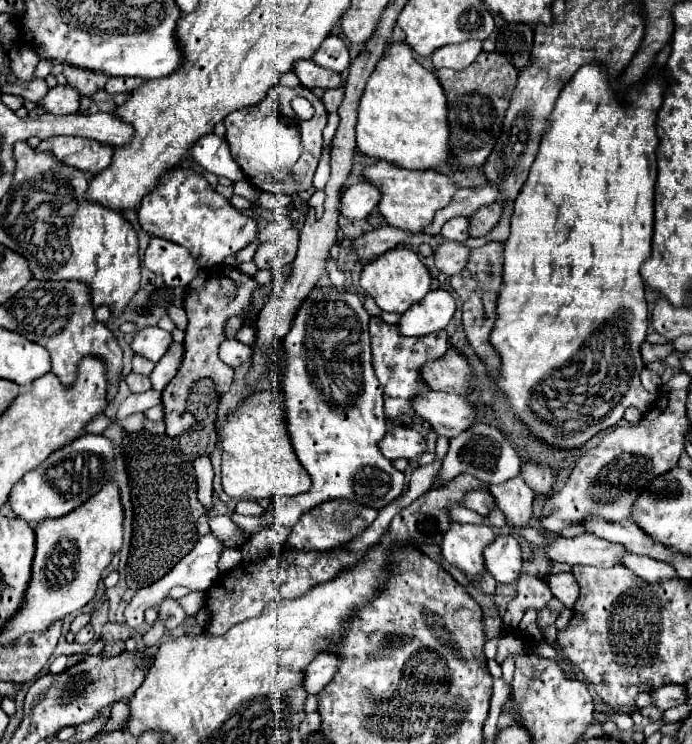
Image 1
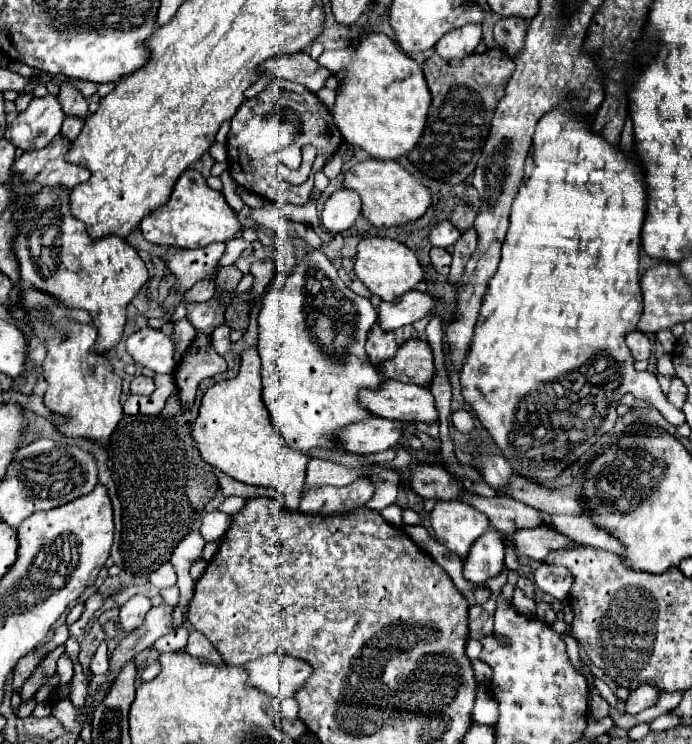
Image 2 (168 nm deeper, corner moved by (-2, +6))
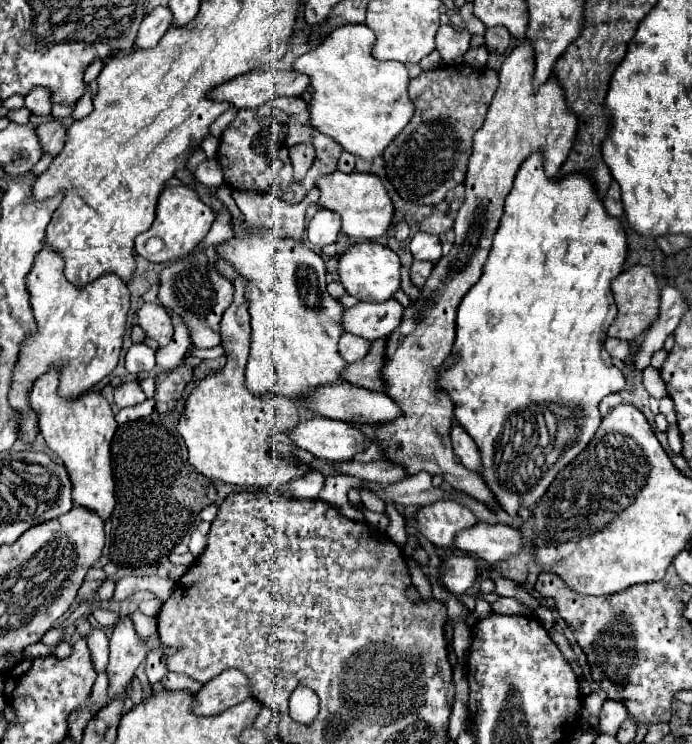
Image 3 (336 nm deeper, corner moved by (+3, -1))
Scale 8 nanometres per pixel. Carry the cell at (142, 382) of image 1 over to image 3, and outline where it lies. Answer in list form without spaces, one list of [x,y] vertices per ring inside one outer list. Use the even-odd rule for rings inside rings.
[[[124,382],[122,386],[116,388],[116,394],[114,394],[114,402],[120,406],[120,408],[126,408],[126,406],[134,406],[134,404],[142,404],[146,400],[142,388],[138,386],[138,382]]]

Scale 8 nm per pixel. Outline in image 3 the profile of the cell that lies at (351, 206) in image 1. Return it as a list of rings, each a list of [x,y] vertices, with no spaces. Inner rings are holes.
[[[320,208],[310,220],[306,234],[314,246],[328,246],[336,242],[340,230],[342,230],[342,218],[334,210]]]

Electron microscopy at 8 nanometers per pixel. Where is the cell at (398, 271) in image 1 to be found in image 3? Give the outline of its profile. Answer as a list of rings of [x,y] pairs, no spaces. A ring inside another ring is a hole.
[[[360,242],[352,244],[338,260],[338,276],[342,286],[350,296],[356,296],[364,302],[386,302],[400,288],[400,272],[402,262],[398,254],[380,242]]]

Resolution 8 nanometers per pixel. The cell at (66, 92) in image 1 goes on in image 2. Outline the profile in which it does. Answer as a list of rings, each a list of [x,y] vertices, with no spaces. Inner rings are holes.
[[[55,95],[33,99],[29,107],[7,125],[5,139],[23,151],[43,149],[55,135],[59,135],[63,119],[65,115]]]

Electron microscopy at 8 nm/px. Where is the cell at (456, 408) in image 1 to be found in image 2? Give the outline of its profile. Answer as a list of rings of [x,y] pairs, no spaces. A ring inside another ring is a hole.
[[[383,381],[377,391],[359,391],[363,407],[375,417],[403,423],[433,423],[437,421],[435,399],[429,389],[409,383]]]

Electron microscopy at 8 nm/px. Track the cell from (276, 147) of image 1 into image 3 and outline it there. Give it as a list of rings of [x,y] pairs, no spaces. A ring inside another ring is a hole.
[[[280,96],[280,98],[274,98],[266,104],[262,104],[260,108],[240,110],[238,116],[230,122],[230,126],[224,130],[224,134],[220,138],[218,162],[224,170],[224,182],[228,186],[232,186],[234,190],[256,190],[258,188],[260,192],[272,192],[272,194],[280,196],[284,202],[286,202],[286,194],[294,194],[294,196],[308,194],[316,186],[316,180],[320,176],[326,176],[336,170],[340,152],[342,152],[338,142],[334,142],[330,136],[312,128],[308,122],[310,122],[308,104],[298,96]],[[298,142],[312,142],[316,148],[316,160],[314,160],[312,168],[308,170],[308,174],[304,176],[302,186],[298,186],[298,190],[286,190],[286,194],[278,194],[278,186],[292,188],[292,184],[298,184],[298,182],[290,180],[290,176],[288,176],[288,158],[286,156],[278,156],[280,160],[286,162],[286,168],[282,172],[272,174],[272,170],[268,168],[270,156],[278,154],[280,148],[288,150],[290,146],[294,146]]]

